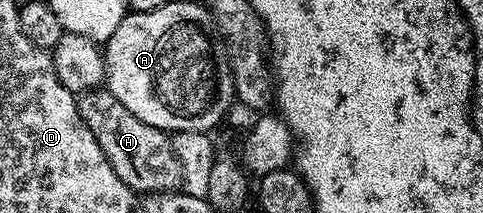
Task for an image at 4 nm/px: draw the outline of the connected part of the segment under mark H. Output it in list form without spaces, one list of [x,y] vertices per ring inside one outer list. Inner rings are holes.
[[[98,87],[80,94],[77,97],[77,110],[91,135],[95,135],[103,155],[107,155],[115,175],[119,175],[119,179],[123,179],[130,189],[138,194],[156,195],[176,190],[182,184],[180,163],[172,150],[170,134],[143,123],[143,119],[135,119],[135,115],[131,115],[131,111],[127,111],[127,107],[123,107],[123,103],[119,103],[108,88]]]

